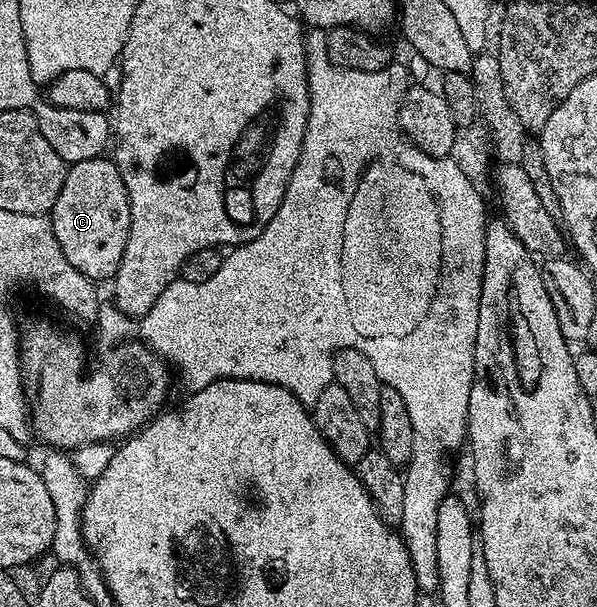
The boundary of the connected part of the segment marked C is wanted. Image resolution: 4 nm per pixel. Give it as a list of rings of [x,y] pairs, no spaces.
[[[108,156],[75,161],[68,166],[51,220],[55,239],[75,271],[87,275],[94,283],[108,282],[117,276],[131,231],[131,203],[123,175],[119,175],[119,167]]]

